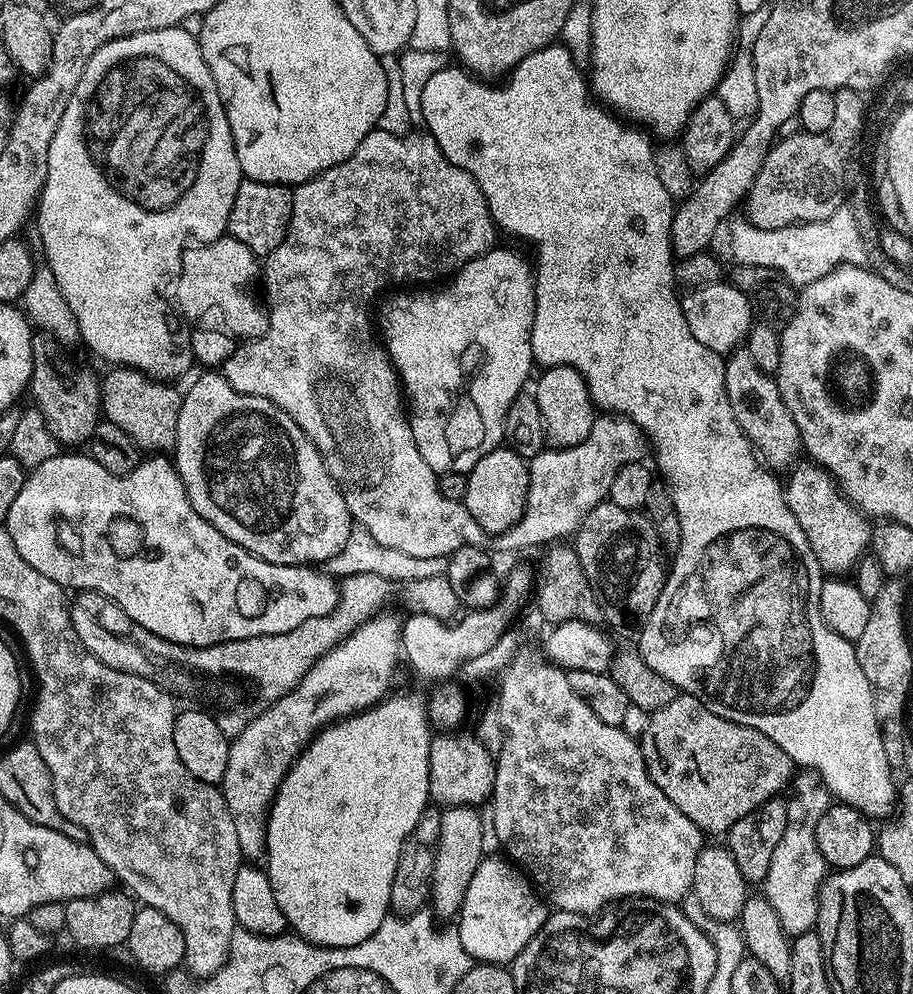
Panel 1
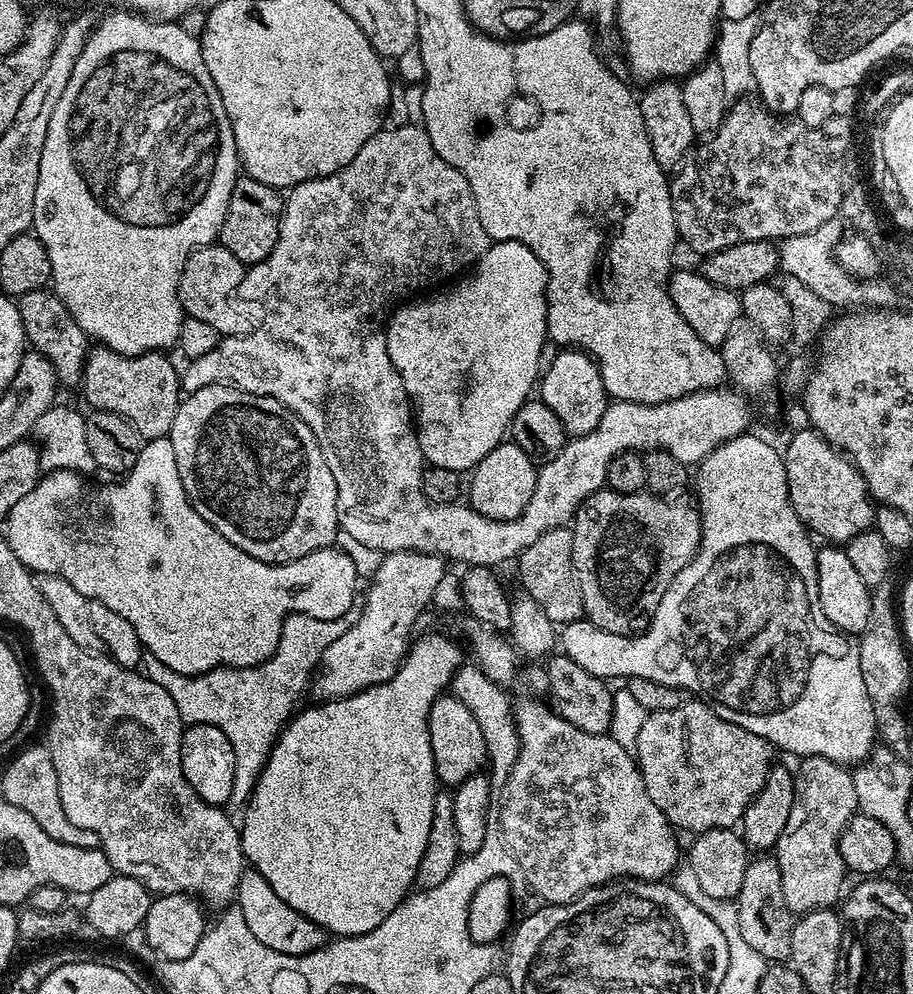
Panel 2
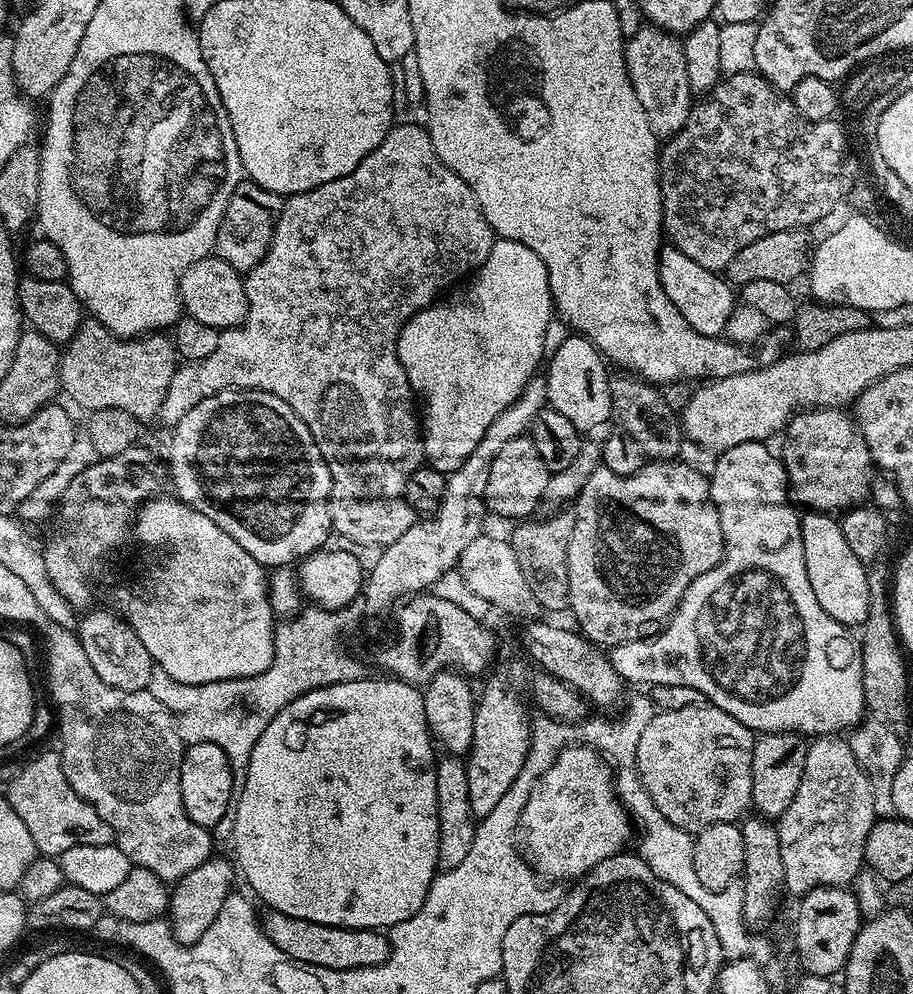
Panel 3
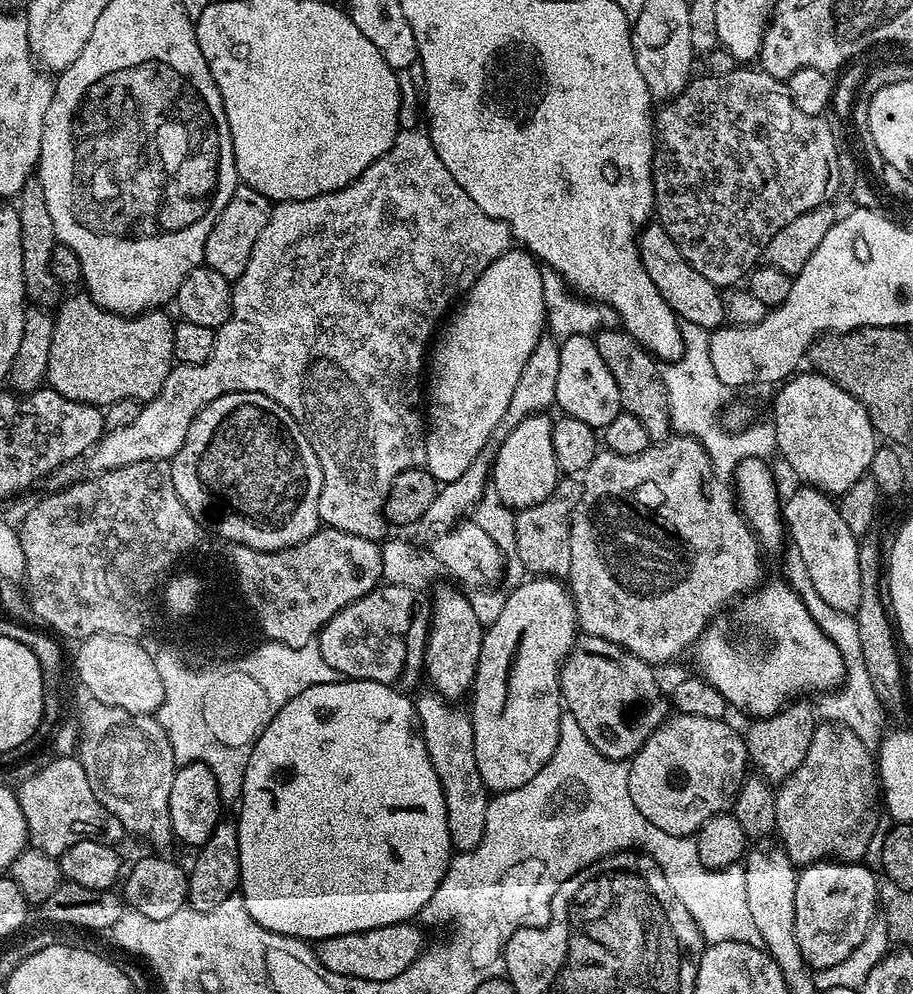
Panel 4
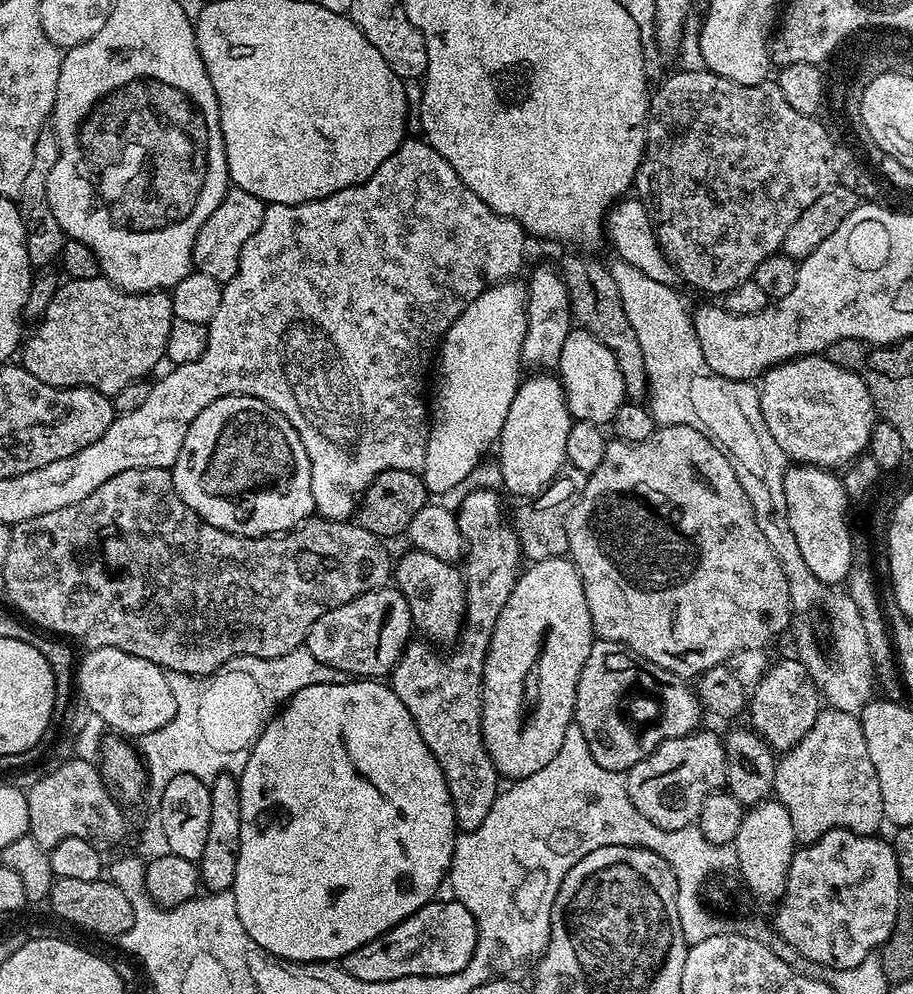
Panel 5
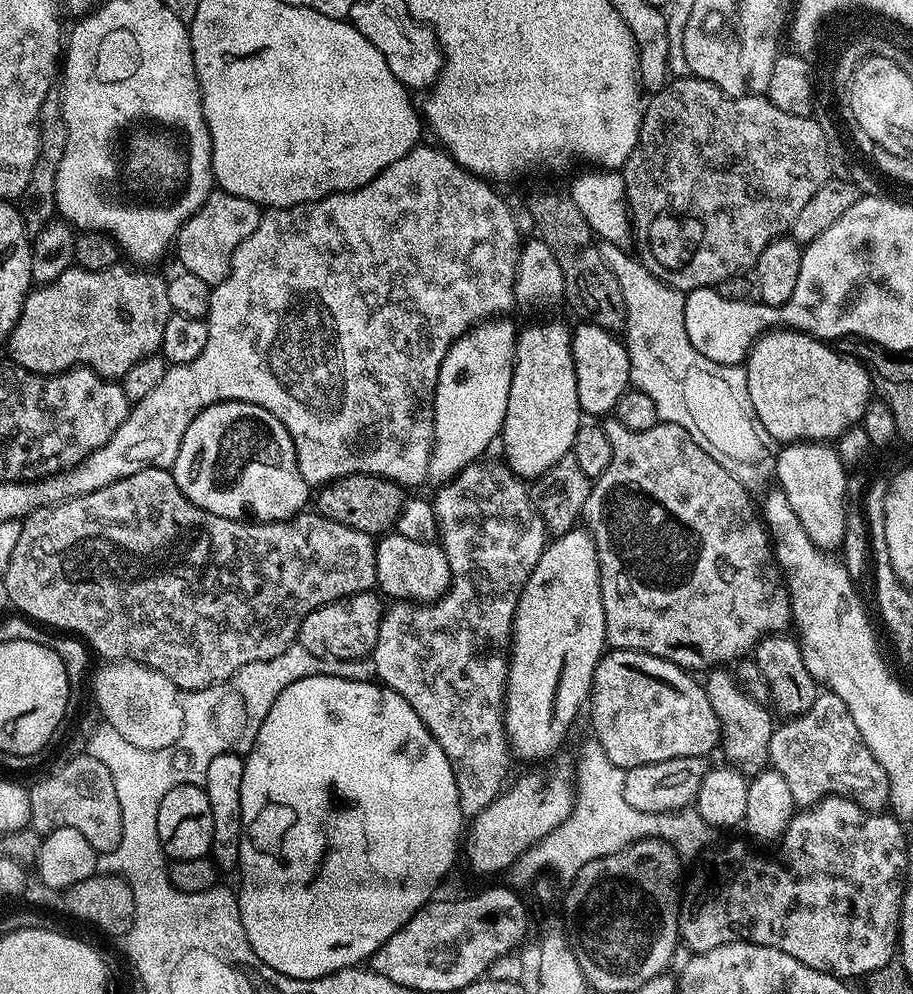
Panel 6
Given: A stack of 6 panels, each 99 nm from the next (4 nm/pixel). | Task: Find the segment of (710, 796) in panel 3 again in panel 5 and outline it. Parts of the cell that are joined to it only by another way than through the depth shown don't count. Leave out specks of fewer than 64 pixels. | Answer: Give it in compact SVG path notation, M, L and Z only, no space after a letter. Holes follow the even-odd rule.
M697 730L682 738L662 741L650 755L642 758L642 762L638 762L626 773L630 802L634 802L638 814L650 818L650 822L654 822L654 826L662 826L662 830L678 830L686 827L687 824L696 824L700 819L702 802L706 802L710 793L725 787L726 750L724 741L719 735L716 737L714 733L704 731Z

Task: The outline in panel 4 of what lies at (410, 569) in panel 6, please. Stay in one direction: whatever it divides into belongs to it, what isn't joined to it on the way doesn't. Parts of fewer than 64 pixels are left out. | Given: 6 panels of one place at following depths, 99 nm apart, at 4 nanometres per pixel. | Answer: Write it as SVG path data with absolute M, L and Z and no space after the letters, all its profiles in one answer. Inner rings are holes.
M444 582L433 587L432 622L428 626L428 644L424 648L423 671L432 679L431 687L444 699L460 702L472 690L472 683L478 670L478 654L482 650L485 625L478 622L470 607L467 595L459 587Z

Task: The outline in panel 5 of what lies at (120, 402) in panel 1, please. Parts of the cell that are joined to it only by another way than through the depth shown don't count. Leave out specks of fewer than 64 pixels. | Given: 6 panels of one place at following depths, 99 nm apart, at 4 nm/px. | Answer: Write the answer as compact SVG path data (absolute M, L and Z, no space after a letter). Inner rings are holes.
M95 276L94 278L82 278L81 280L65 279L57 288L54 298L50 298L50 306L46 306L44 315L40 317L36 328L32 332L32 337L25 339L22 344L22 356L24 352L24 360L22 359L22 367L30 374L34 374L34 378L38 378L38 382L46 382L46 386L58 386L59 388L92 388L96 392L100 392L103 396L113 398L120 390L130 386L131 383L138 383L145 378L151 377L150 374L159 366L160 360L165 359L164 351L166 350L166 338L170 338L170 326L173 322L172 314L172 298L167 291L158 292L124 292L120 288L115 288L103 276Z

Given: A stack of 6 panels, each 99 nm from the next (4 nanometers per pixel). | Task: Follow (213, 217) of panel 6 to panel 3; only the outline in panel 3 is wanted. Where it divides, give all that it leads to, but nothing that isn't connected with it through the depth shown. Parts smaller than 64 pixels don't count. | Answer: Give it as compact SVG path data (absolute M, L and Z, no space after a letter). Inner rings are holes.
M241 178L238 186L234 186L234 194L230 194L230 202L226 202L226 210L218 226L214 255L222 262L230 262L230 266L234 266L234 270L241 274L258 266L266 250L270 250L270 242L274 238L274 230L284 209L284 202L285 197L270 190L262 190L262 186L252 180Z

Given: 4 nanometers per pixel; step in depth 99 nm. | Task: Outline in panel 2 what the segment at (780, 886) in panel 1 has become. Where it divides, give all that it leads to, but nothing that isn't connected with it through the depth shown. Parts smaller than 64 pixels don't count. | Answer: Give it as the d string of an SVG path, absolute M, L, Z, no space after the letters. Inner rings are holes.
M805 756L797 764L800 765L794 768L794 806L790 806L790 818L778 838L774 855L782 874L782 898L786 898L786 906L793 914L803 914L812 912L815 908L832 908L835 900L837 899L837 903L841 899L845 891L846 869L842 862L838 837L853 816L857 815L858 809L852 774L845 765L835 764L830 758L821 756Z

